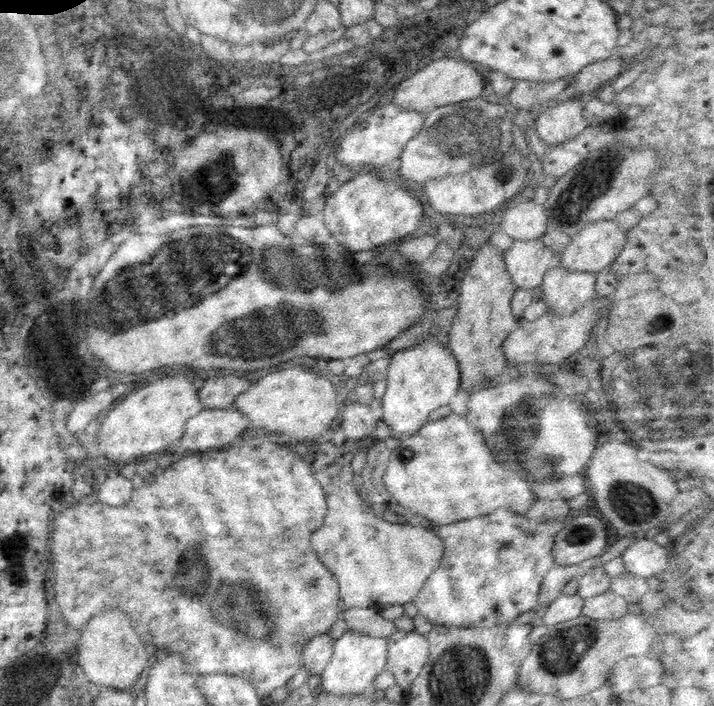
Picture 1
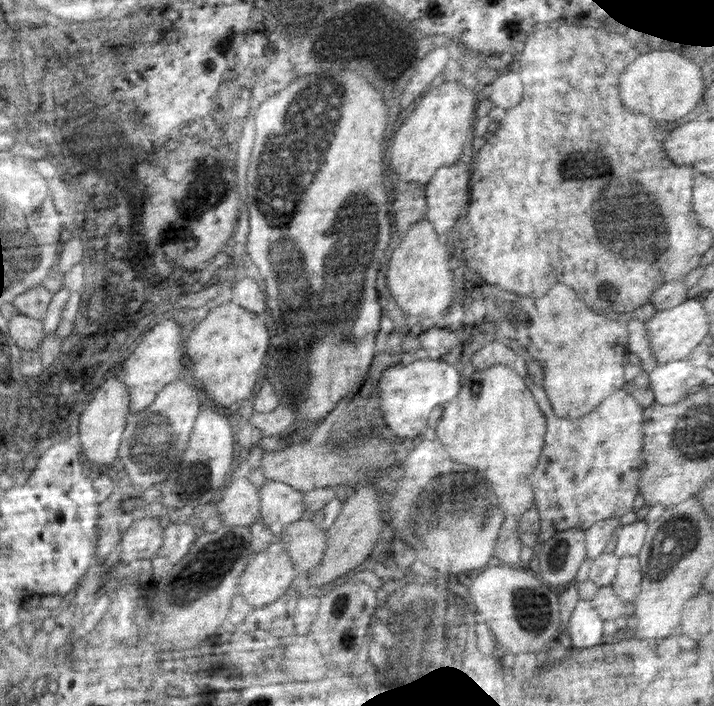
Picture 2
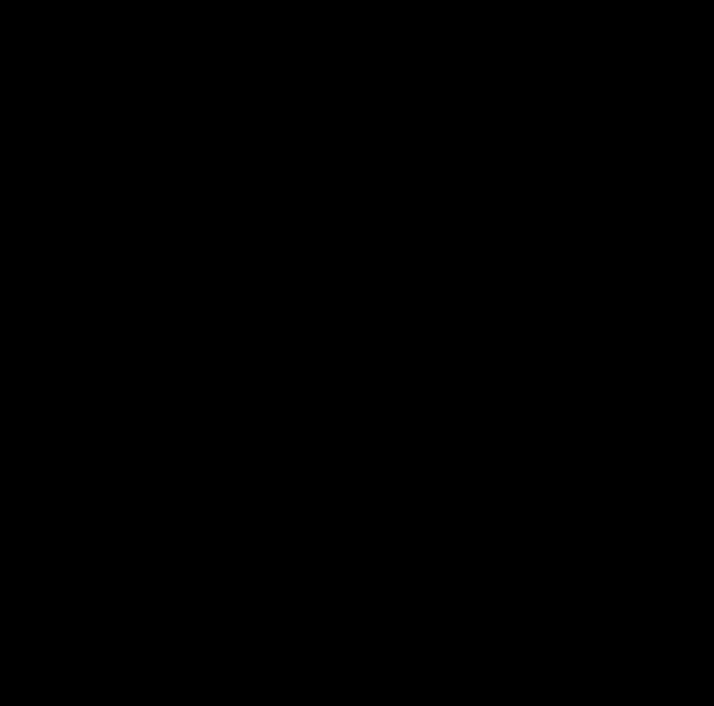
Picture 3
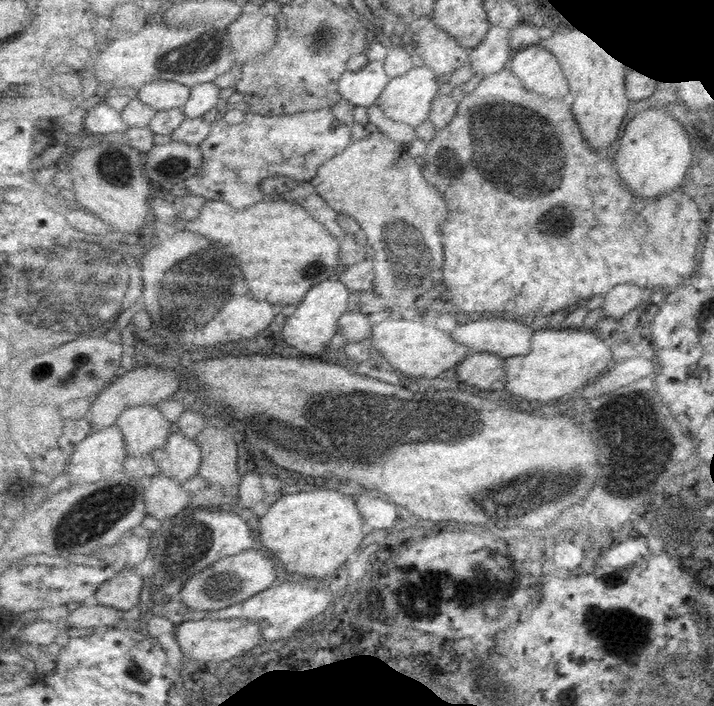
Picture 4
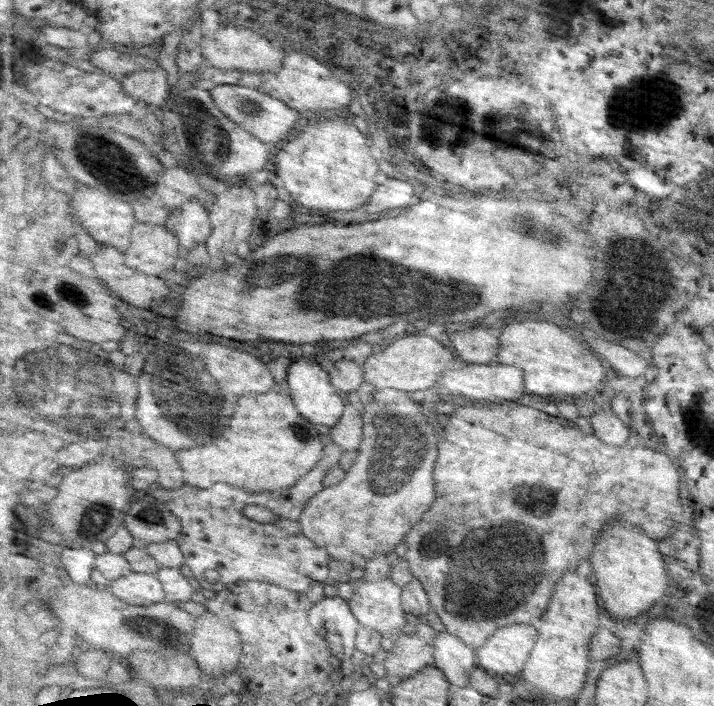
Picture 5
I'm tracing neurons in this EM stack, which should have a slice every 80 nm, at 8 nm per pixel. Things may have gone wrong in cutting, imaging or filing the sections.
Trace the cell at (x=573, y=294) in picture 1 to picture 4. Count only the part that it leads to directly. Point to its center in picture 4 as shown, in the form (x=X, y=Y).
(x=145, y=426)

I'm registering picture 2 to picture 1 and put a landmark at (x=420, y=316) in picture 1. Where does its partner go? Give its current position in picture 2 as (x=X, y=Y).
(x=338, y=399)

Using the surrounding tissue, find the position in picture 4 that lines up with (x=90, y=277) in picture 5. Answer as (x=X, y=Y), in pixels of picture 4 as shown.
(x=85, y=401)

